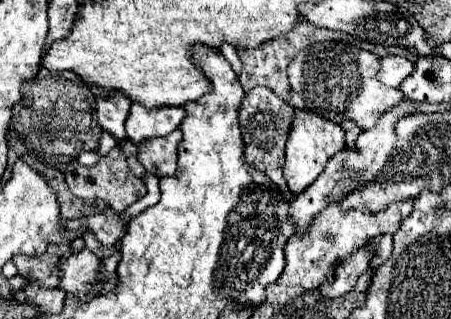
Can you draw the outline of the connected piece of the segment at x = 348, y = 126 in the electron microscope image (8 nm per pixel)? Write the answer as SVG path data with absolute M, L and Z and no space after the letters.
M347 119L347 121L343 121L343 123L341 123L341 127L343 127L343 131L347 133L347 147L349 147L349 149L357 149L355 139L359 137L361 129L359 129L353 121L349 121L349 119Z

